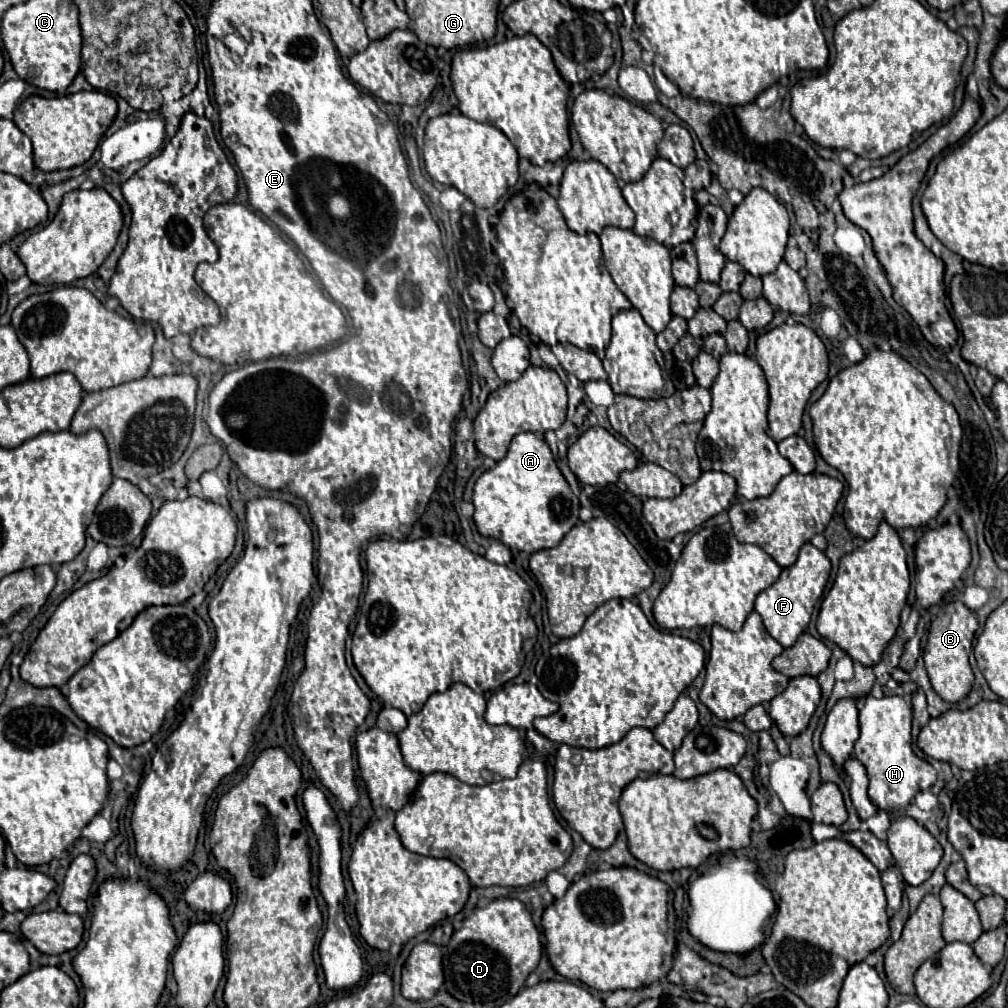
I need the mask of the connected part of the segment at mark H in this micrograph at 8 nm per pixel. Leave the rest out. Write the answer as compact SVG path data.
M864 697L864 705L860 709L860 737L854 743L854 755L868 771L868 795L878 809L902 811L912 803L914 795L920 791L920 785L922 789L930 789L936 783L936 769L912 751L910 723L912 707L904 701L904 697Z

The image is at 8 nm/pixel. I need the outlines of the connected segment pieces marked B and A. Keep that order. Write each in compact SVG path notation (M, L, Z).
M958 599L950 601L942 609L942 615L938 615L930 625L926 647L924 647L924 653L926 653L924 663L926 663L926 671L928 671L934 691L948 703L962 701L974 683L974 673L968 663L968 653L972 651L972 639L974 639L976 629L978 629L976 613L970 611Z
M518 433L512 439L506 457L478 477L478 481L474 485L474 507L476 507L474 523L482 537L492 537L492 539L504 541L504 545L510 547L512 551L536 553L540 549L556 547L562 541L562 537L578 521L580 503L578 503L578 497L572 493L570 485L566 483L564 475L560 473L548 443L542 437L538 437L536 433Z

